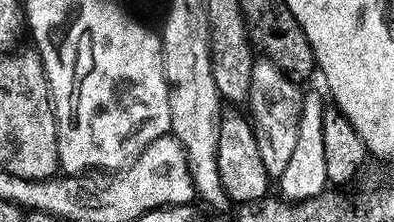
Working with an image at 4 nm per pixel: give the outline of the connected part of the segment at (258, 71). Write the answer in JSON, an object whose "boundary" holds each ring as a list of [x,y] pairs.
{"boundary":[[[267,59],[255,60],[252,67],[252,87],[248,102],[249,120],[254,127],[256,147],[260,147],[260,159],[264,159],[264,171],[278,179],[295,149],[297,124],[300,123],[303,90],[289,80],[287,75]]]}

